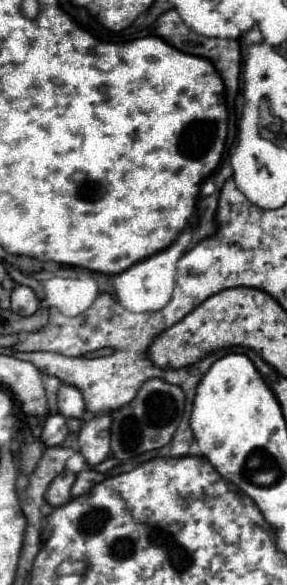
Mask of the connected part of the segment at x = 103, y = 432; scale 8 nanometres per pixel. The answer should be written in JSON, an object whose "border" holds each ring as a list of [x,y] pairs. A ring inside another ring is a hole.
{"border":[[[103,412],[89,418],[79,430],[79,452],[85,456],[89,466],[97,466],[99,462],[111,456],[109,424],[111,424],[111,414]]]}

